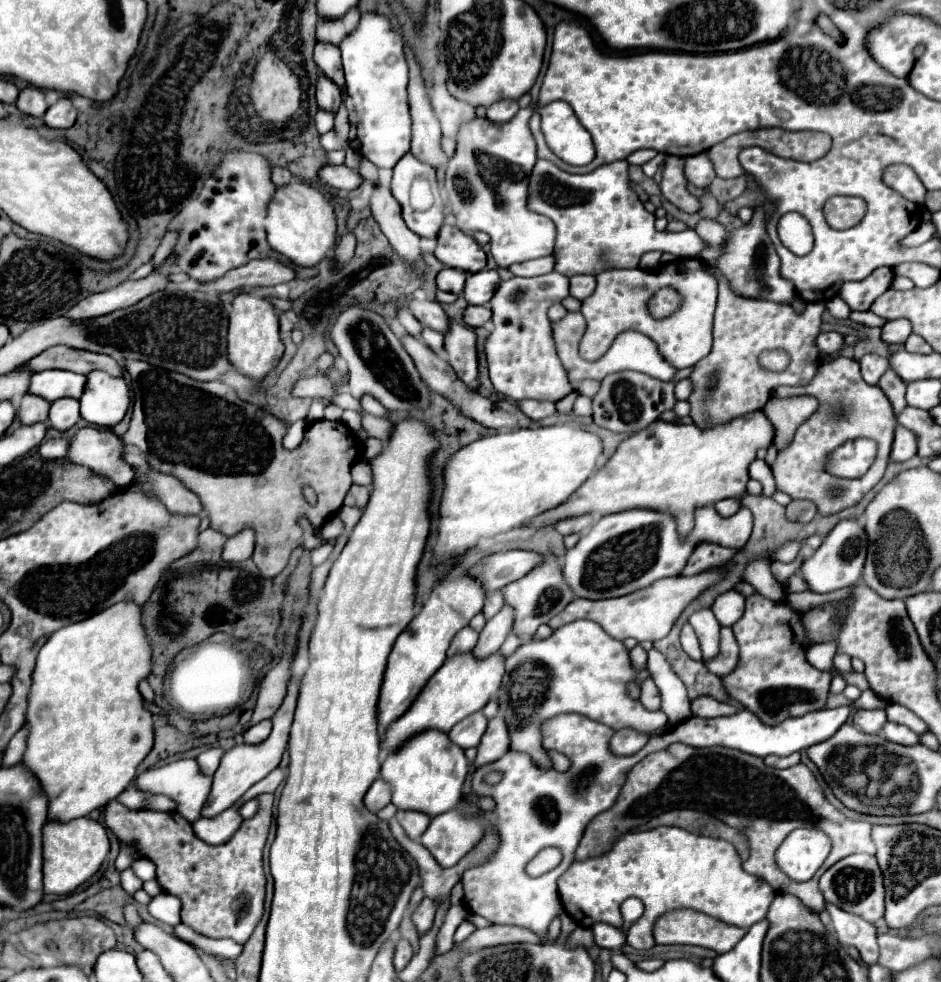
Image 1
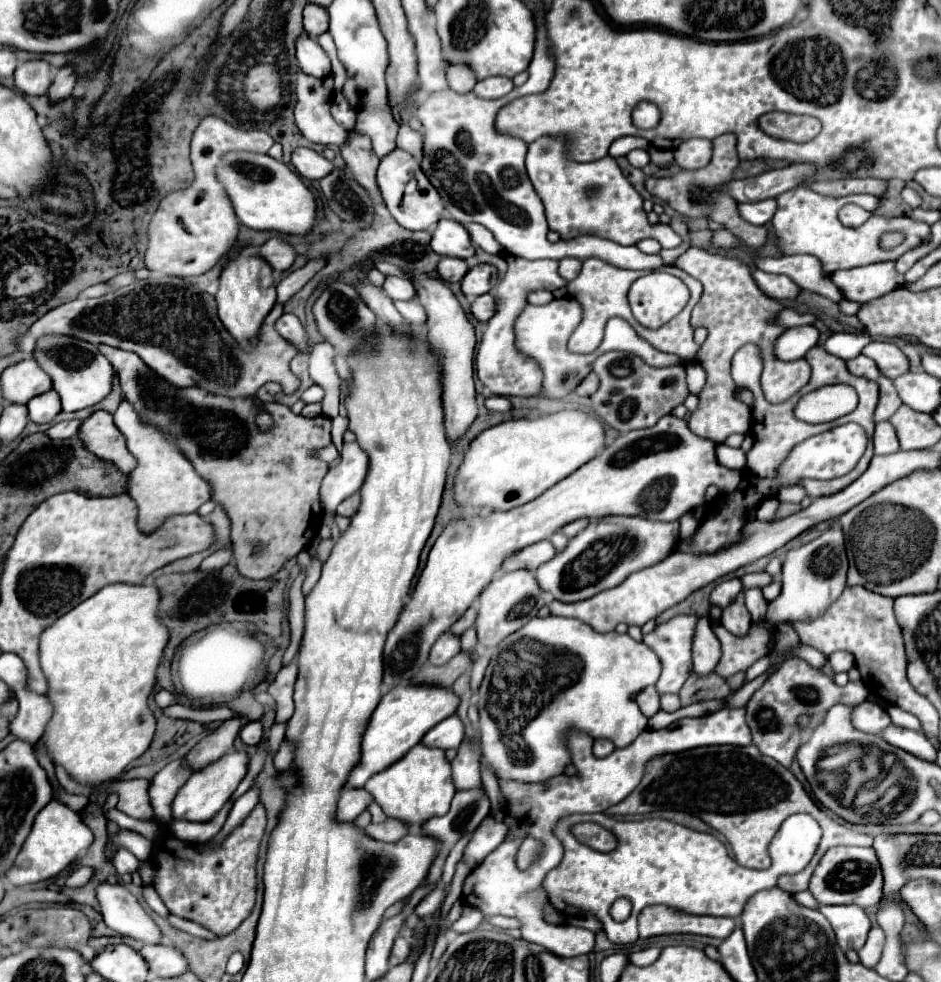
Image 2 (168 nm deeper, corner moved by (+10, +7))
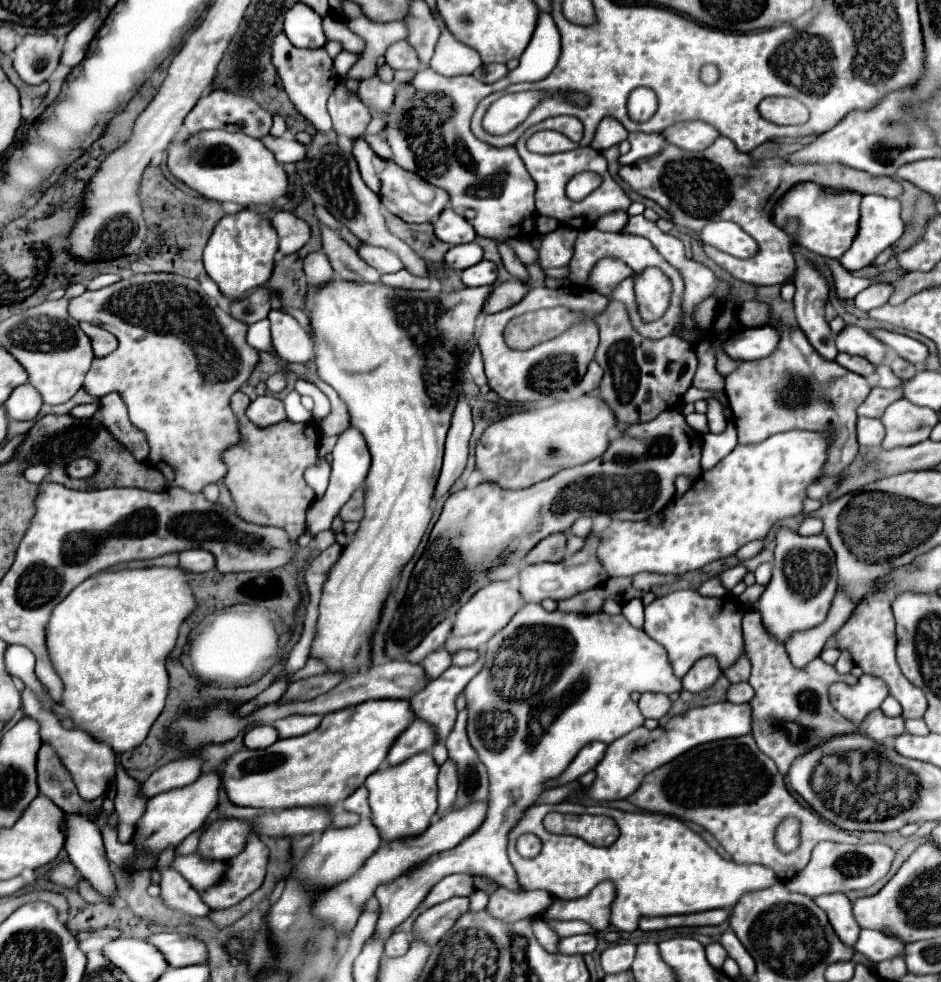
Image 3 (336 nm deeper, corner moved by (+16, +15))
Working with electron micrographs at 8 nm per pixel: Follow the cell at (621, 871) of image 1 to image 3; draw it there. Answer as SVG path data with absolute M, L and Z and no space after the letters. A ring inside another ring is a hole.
M561 802L556 805L534 805L516 823L516 829L512 829L512 833L508 833L508 853L510 853L510 863L518 873L518 881L526 891L544 889L552 897L558 897L558 899L576 899L576 897L588 895L598 883L612 881L616 887L616 897L612 901L612 925L620 931L634 931L638 927L640 915L682 915L682 913L698 913L698 911L708 911L708 909L726 909L726 907L732 909L744 893L756 891L756 889L766 889L780 881L776 877L774 869L768 869L764 865L740 865L740 863L722 859L696 831L688 829L676 817L668 817L668 815L660 815L660 813L624 813L624 811L618 811L612 807L602 807L602 805L586 807L580 803L569 802ZM550 812L608 815L620 827L620 837L614 845L610 845L606 849L594 849L592 845L584 843L580 837L554 835L554 833L546 831L542 825L544 815ZM522 833L534 833L542 839L544 849L538 857L522 859L518 855L514 845Z

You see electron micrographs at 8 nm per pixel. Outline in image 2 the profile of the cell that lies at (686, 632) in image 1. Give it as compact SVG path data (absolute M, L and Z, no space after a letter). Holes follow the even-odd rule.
M676 615L666 623L660 623L652 633L643 636L643 642L656 651L662 661L662 675L656 683L658 693L678 693L688 675L692 673L692 637L698 623L698 615Z

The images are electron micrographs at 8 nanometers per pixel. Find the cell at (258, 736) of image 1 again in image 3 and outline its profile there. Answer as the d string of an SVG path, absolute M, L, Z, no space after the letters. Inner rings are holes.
M256 725L244 735L244 745L248 749L266 749L278 741L278 733L272 725Z

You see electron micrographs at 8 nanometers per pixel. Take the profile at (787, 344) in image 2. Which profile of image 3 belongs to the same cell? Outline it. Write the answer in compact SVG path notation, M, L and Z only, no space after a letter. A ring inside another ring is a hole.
M762 325L736 333L732 339L726 341L724 351L734 359L756 361L760 357L768 357L768 353L772 353L778 343L780 333L776 333L776 327Z

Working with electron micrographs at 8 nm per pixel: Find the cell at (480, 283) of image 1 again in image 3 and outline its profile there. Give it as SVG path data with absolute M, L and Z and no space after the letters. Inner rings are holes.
M482 259L480 263L464 269L460 275L462 275L462 283L468 285L468 287L494 285L494 281L496 281L496 265L492 261Z

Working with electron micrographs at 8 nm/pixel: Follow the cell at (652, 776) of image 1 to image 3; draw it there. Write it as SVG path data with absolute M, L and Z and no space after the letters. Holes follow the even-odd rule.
M752 735L704 743L688 753L682 753L676 761L656 769L656 773L648 773L648 777L640 783L640 789L636 789L632 797L626 797L626 801L644 811L676 815L698 823L718 839L732 861L766 865L774 869L780 881L796 877L796 873L808 865L810 851L820 841L860 843L854 833L824 821L820 813L810 807L802 807L794 799L786 789L784 775L776 769L776 763L768 755L760 753ZM788 815L796 815L800 819L802 841L794 853L786 855L774 845L774 825Z

